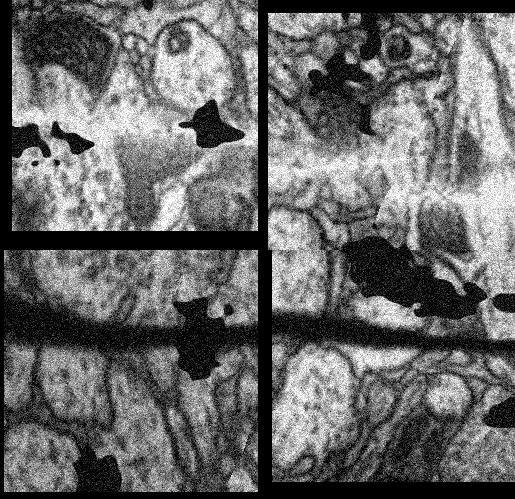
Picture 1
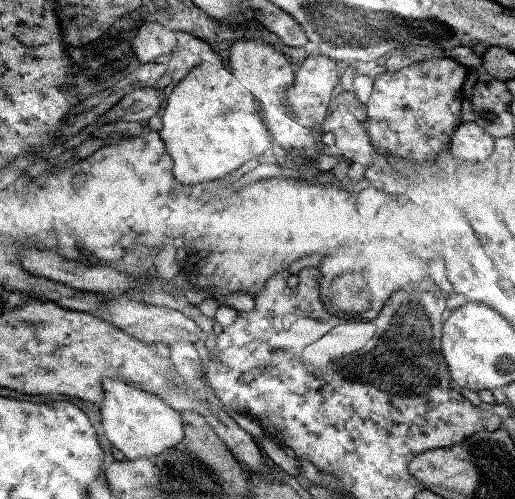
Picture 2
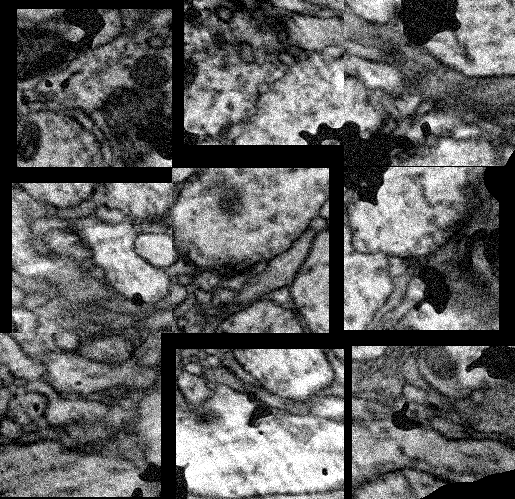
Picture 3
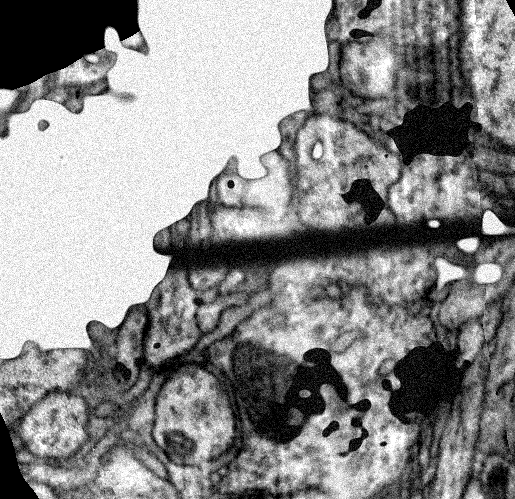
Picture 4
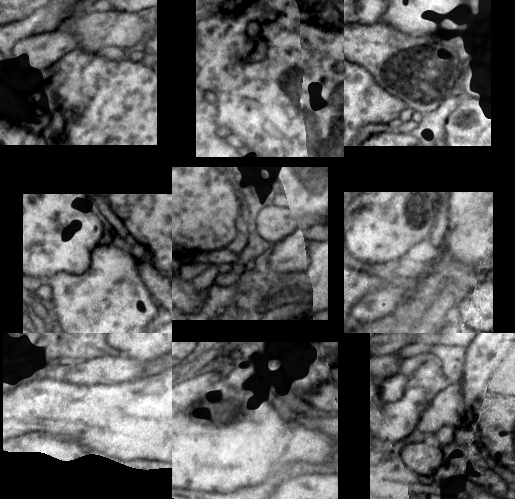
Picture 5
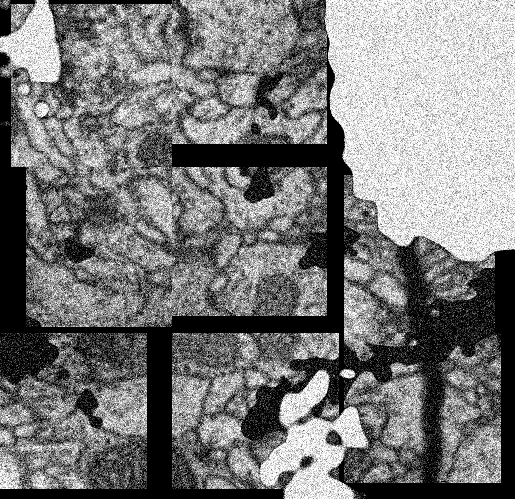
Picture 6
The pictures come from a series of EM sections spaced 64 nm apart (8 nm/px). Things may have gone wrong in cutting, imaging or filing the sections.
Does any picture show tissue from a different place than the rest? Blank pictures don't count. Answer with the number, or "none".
6

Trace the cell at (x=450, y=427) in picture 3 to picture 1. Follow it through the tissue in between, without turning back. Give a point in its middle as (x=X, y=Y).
(x=497, y=364)

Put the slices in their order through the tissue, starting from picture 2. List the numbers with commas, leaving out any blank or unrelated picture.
2, 1, 4, 5, 3

